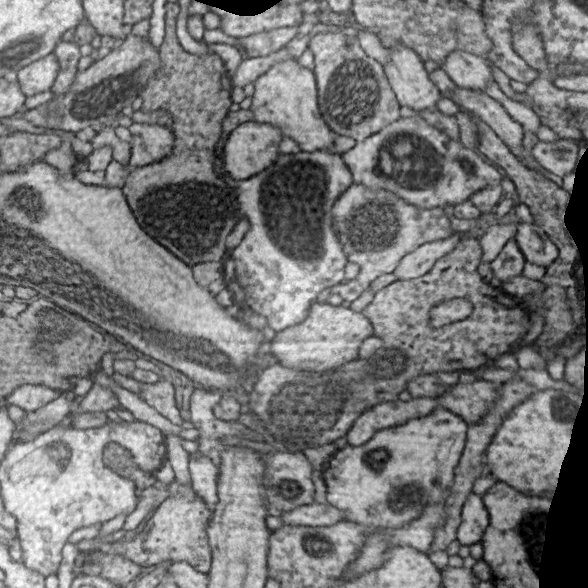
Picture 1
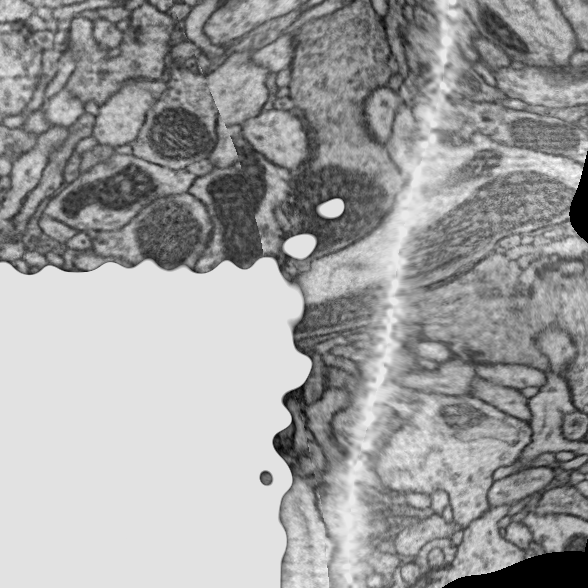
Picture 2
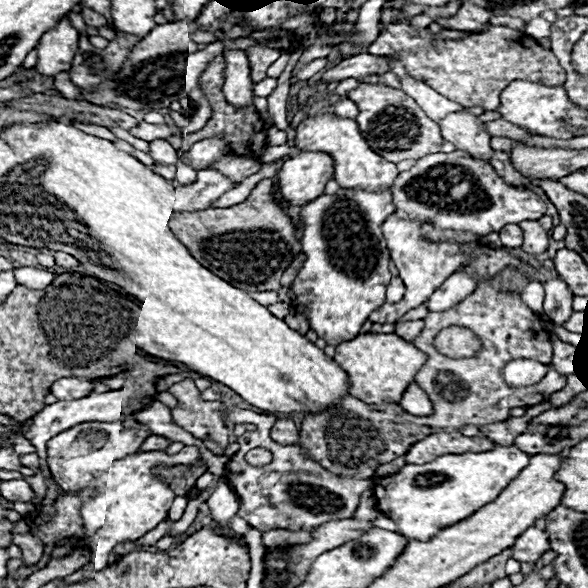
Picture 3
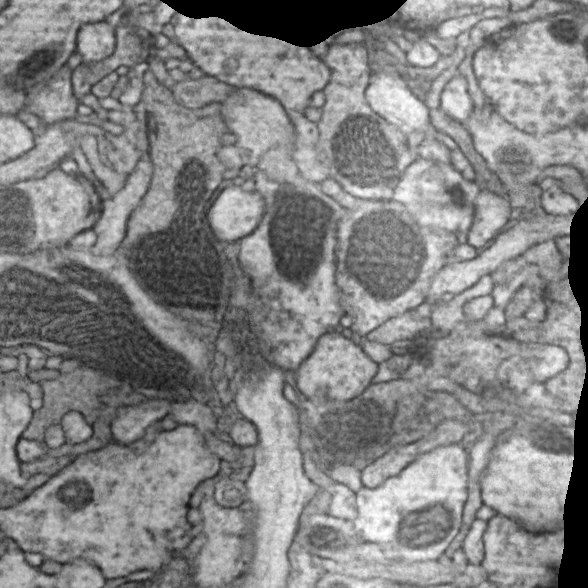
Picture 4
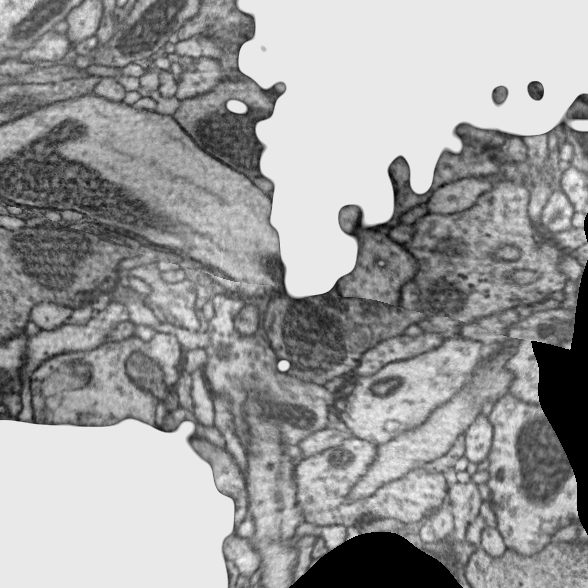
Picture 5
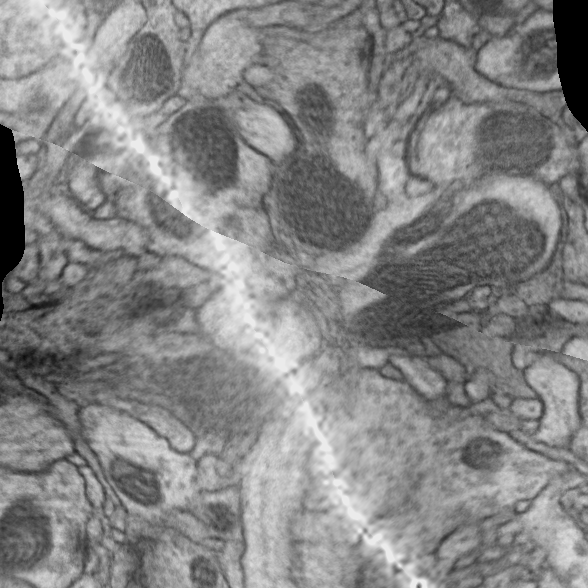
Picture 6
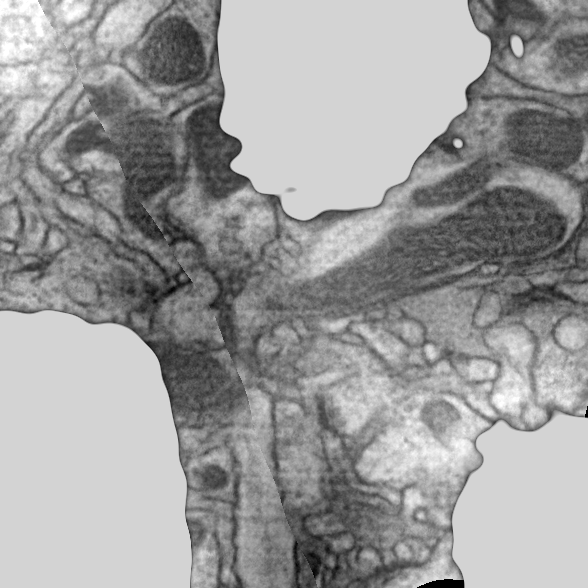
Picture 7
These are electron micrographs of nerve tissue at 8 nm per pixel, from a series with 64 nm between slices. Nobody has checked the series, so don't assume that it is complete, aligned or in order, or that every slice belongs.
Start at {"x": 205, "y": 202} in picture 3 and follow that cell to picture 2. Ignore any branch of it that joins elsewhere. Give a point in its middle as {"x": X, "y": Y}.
{"x": 379, "y": 114}

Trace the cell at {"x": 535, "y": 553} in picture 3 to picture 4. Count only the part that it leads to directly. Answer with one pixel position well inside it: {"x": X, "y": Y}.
{"x": 472, "y": 545}

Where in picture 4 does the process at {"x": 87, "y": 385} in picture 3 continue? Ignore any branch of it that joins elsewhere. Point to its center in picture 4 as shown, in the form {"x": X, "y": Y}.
{"x": 25, "y": 449}

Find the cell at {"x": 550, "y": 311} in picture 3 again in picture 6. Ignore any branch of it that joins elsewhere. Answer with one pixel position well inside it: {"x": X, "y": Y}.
{"x": 54, "y": 250}

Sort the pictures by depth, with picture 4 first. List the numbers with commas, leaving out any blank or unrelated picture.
4, 6, 7, 2, 1, 5, 3

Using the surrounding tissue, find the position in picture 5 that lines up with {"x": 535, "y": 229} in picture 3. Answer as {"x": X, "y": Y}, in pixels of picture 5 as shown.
{"x": 539, "y": 145}

